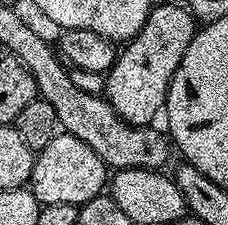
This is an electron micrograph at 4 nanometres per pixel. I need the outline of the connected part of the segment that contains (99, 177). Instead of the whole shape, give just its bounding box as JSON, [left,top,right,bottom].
[30,132,110,207]

